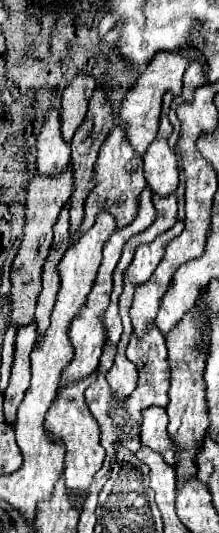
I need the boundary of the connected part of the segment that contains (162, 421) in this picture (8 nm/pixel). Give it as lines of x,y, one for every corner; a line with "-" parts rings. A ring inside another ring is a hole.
148,408
144,410
142,414
142,432
140,432
140,438
142,438
142,444
144,446
150,446
154,448
156,452
160,452
166,460
166,464
170,466
176,466
176,448
172,448
172,440
168,440
168,414
164,408

